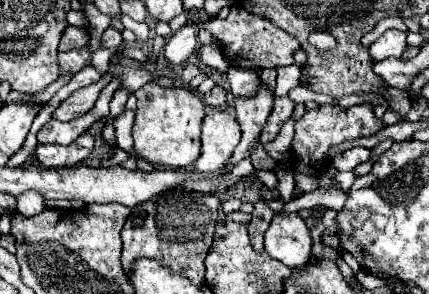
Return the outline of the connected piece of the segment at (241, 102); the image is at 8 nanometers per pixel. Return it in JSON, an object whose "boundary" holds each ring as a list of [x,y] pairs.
{"boundary":[[[264,82],[258,84],[258,90],[256,90],[254,96],[250,96],[250,98],[236,96],[234,98],[236,120],[238,120],[238,124],[242,128],[242,140],[236,146],[234,156],[230,158],[230,164],[224,170],[212,172],[212,174],[206,174],[206,176],[212,178],[212,176],[218,176],[222,172],[230,172],[236,162],[250,156],[250,150],[258,142],[258,136],[260,136],[260,132],[262,132],[262,128],[264,128],[264,124],[266,124],[266,120],[270,116],[272,106],[274,106],[274,92]]]}

